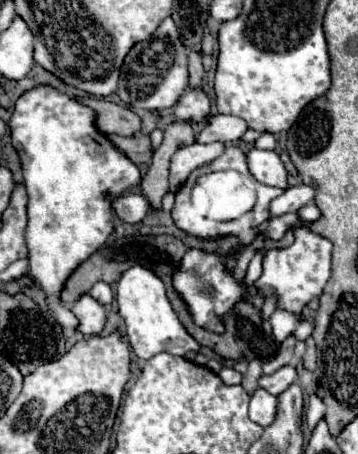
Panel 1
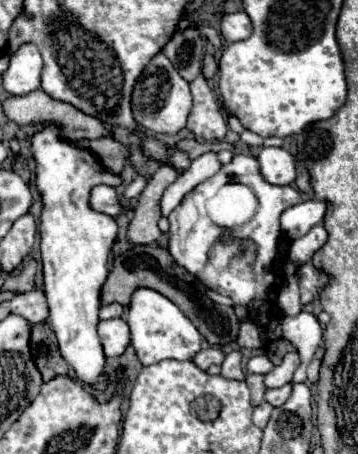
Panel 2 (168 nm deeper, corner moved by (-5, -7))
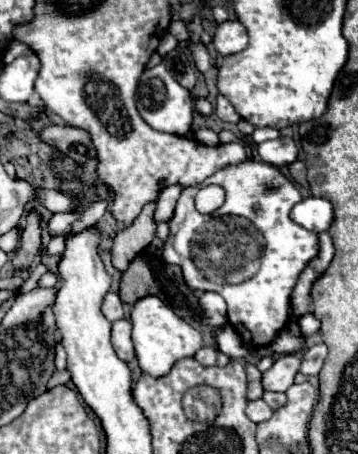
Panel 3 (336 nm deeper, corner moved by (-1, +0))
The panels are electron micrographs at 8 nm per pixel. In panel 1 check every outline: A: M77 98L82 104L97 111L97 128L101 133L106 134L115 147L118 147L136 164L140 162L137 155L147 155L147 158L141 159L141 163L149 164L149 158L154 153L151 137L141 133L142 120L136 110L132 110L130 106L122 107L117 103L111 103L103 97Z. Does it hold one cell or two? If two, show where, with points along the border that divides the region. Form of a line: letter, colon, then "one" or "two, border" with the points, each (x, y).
A: two, border (140, 132), (131, 136), (113, 133), (106, 135)

